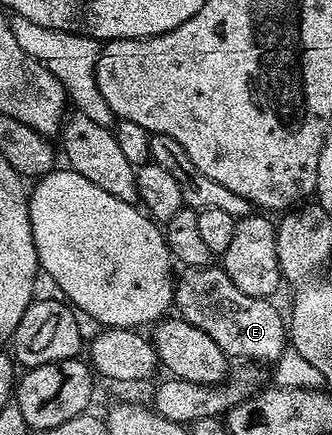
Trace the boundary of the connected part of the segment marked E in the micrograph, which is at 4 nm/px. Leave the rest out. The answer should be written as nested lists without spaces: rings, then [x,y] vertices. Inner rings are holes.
[[[217,263],[200,265],[197,269],[182,268],[173,287],[173,305],[176,312],[187,323],[199,327],[199,331],[207,331],[207,335],[211,335],[211,339],[215,339],[215,343],[219,343],[221,350],[230,359],[242,357],[245,361],[276,363],[285,356],[287,321],[284,316],[281,318],[280,311],[272,305],[273,303],[268,297],[246,295],[243,291],[239,291],[239,287],[235,287],[235,283],[231,283],[227,271]]]

